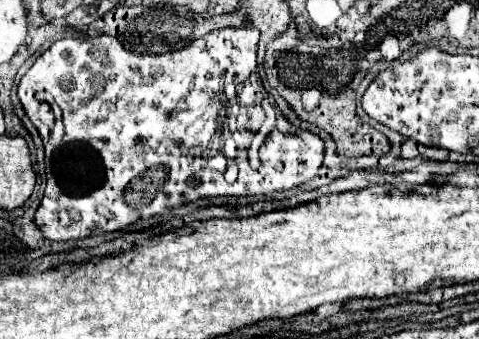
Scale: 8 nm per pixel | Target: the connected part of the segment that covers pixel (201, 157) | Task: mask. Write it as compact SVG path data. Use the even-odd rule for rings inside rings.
M223 27L179 51L159 55L135 55L111 35L99 35L95 39L67 37L55 41L21 77L17 87L19 101L31 123L39 127L39 135L45 143L47 189L35 213L35 223L43 237L49 241L81 239L95 233L125 229L137 219L149 219L165 209L201 197L267 195L311 181L323 165L325 141L319 135L293 125L283 113L277 115L275 129L259 149L261 167L251 169L247 159L253 135L247 133L241 123L241 93L249 93L249 79L257 73L257 43L259 29L255 27ZM37 91L51 93L63 111L65 135L61 147L49 143L55 117L49 103L37 99ZM229 115L235 115L233 123L229 123ZM233 139L235 155L225 155L225 149Z

